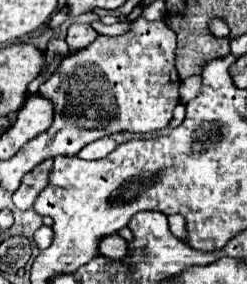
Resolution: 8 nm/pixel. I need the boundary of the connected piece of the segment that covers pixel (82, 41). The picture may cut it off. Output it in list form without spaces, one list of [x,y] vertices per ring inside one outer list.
[[[71,24],[65,40],[67,40],[71,50],[79,50],[79,48],[89,46],[97,36],[99,36],[99,32],[95,32],[91,28],[91,24]]]

